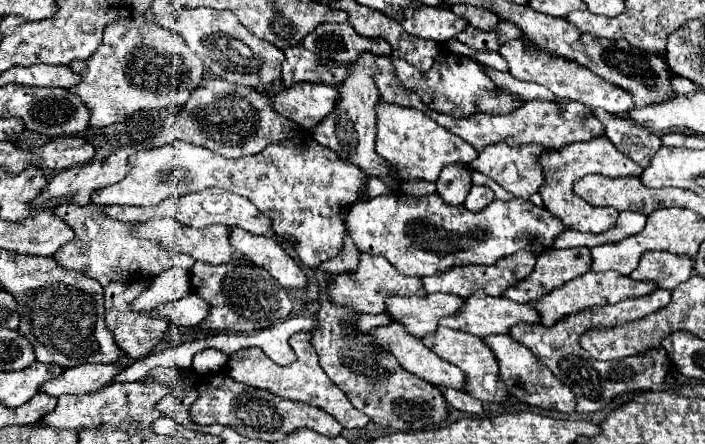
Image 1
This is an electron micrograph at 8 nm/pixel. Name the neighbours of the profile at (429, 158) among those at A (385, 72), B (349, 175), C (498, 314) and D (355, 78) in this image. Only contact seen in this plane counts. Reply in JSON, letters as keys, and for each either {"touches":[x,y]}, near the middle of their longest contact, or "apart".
{"A":{"touches":[403,105]},"B":"apart","C":"apart","D":{"touches":[375,137]}}

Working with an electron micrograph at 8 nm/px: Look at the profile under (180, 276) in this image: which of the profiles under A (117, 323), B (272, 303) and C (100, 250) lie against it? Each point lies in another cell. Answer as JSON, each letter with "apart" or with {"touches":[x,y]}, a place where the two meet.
{"A":{"touches":[135,299]},"B":{"touches":[189,281]},"C":{"touches":[171,267]}}

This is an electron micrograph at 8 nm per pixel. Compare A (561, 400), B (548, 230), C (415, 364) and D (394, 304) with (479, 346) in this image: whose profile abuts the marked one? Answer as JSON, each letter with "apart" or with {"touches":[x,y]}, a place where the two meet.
{"A":{"touches":[498,366]},"B":"apart","C":{"touches":[445,360]},"D":{"touches":[431,333]}}

